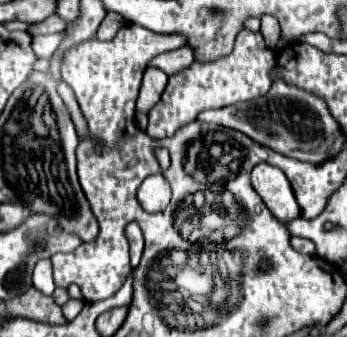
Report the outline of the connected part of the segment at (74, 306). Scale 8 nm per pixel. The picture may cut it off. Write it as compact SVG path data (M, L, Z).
M69 300L67 304L63 304L61 306L61 310L63 310L63 316L67 318L67 320L73 320L79 312L81 312L81 308L83 308L83 300Z

